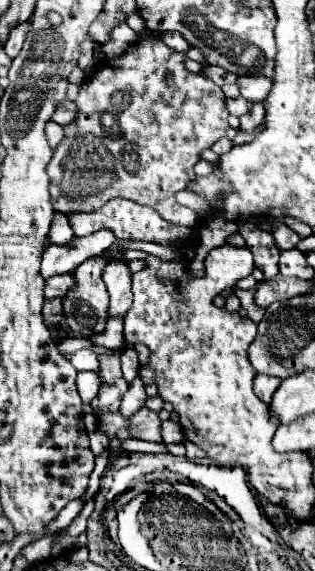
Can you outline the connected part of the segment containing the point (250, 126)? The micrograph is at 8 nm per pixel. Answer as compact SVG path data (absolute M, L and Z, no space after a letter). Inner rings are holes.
M257 102L257 104L253 104L251 112L239 118L239 120L241 120L241 132L251 134L251 136L253 136L253 134L257 134L257 132L259 132L259 128L261 128L263 118L265 118L265 108L263 108L263 104L259 104L259 102Z

